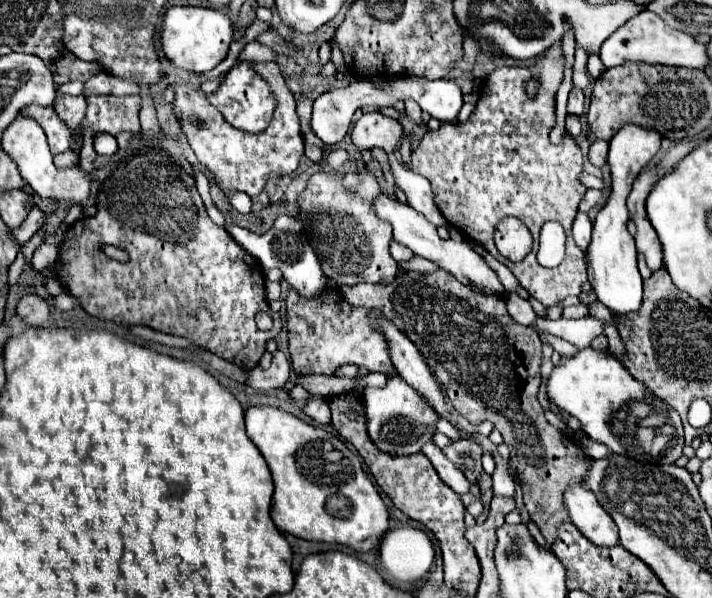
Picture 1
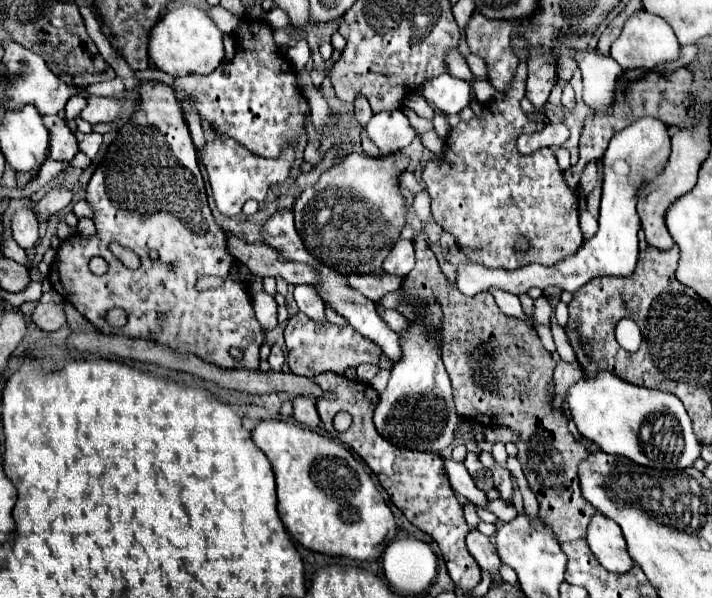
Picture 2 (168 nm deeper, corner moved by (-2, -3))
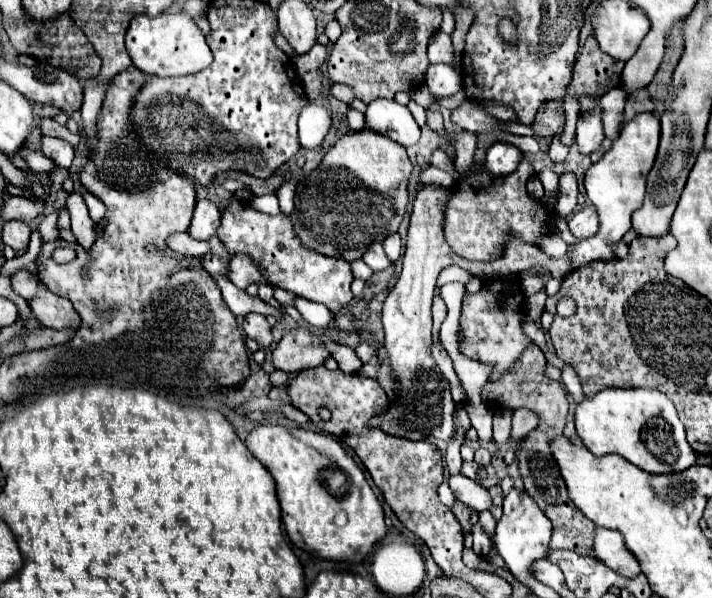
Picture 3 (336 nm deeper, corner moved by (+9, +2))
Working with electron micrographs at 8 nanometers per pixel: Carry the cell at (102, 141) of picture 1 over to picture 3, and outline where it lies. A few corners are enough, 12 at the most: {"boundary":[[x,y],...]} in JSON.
{"boundary":[[41,120],[45,136],[67,140],[73,148],[79,146],[79,134],[69,132],[67,126]]}

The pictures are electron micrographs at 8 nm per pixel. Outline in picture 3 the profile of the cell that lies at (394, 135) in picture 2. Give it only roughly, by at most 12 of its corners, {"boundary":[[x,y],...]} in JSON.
{"boundary":[[395,100],[367,104],[369,130],[401,146],[417,144],[419,126]]}

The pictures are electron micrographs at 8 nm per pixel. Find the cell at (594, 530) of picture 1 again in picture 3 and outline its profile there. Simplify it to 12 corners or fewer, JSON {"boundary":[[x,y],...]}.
{"boundary":[[595,528],[593,554],[621,576],[641,572],[617,530]]}

